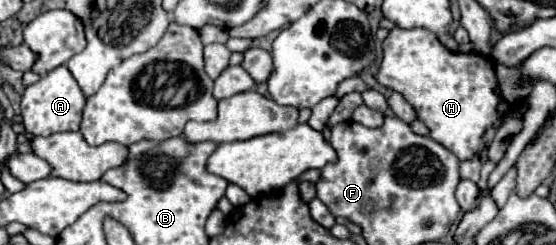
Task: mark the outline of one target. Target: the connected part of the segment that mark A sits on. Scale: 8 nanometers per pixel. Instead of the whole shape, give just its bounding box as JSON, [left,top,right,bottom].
[21,66,85,136]

